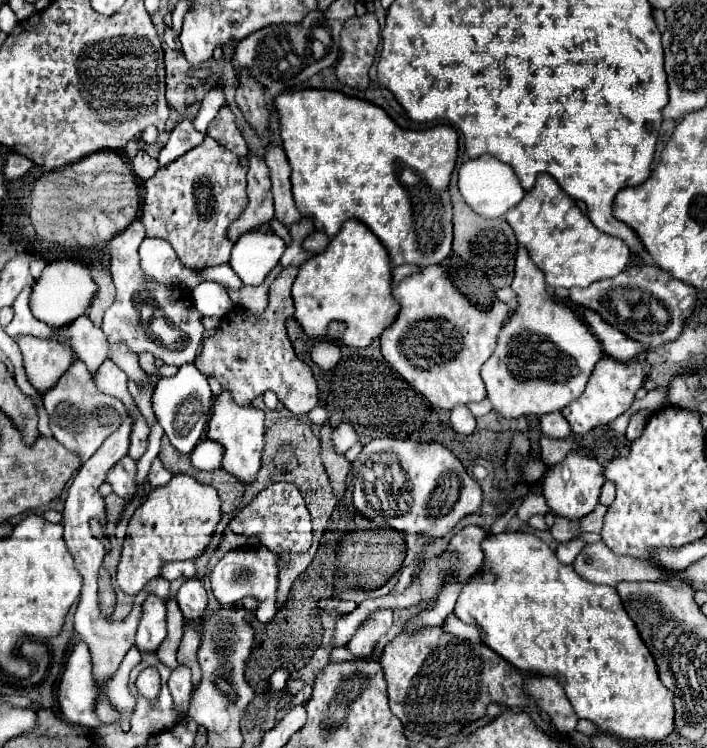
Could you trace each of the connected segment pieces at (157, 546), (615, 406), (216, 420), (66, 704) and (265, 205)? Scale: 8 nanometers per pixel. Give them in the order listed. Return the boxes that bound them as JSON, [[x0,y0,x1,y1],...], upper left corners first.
[[118,474,220,596],[562,356,646,436],[206,390,266,482],[58,642,102,728],[228,152,274,240]]

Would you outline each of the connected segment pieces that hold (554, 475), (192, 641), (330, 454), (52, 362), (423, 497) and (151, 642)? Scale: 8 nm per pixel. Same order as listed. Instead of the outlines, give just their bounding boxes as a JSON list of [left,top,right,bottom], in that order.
[[542,454,604,520],[178,622,200,686],[320,422,350,498],[16,326,74,392],[352,438,484,540],[136,594,166,652]]

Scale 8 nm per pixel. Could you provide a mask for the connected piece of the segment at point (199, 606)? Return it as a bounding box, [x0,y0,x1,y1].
[176,578,208,620]

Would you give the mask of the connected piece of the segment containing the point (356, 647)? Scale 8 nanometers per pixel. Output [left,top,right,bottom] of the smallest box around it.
[346,608,392,660]

